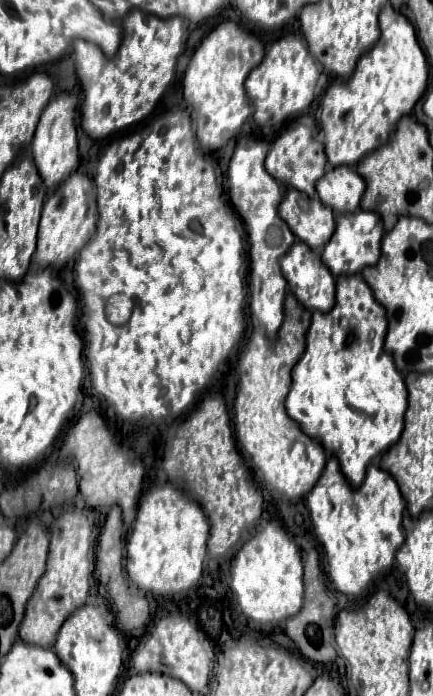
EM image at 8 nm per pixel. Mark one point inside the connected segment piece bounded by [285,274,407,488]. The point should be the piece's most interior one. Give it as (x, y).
(347, 393)

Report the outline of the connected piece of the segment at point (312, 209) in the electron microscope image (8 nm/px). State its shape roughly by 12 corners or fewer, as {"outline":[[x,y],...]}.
{"outline":[[289,190],[279,216],[311,250],[327,244],[335,216],[319,198]]}

